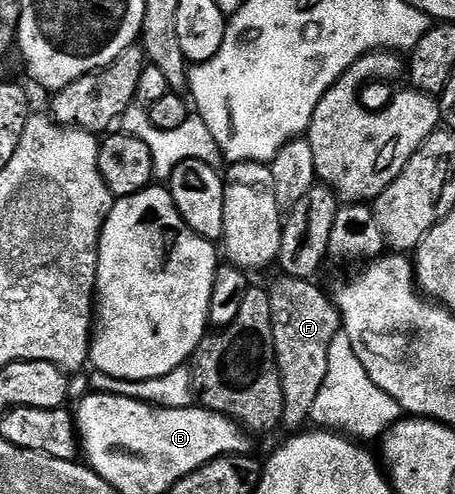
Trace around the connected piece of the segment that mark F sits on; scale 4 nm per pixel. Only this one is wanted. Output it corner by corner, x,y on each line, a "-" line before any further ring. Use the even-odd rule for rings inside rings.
280,275
272,286
268,287
270,296
270,314
274,326
274,348
275,357
278,360
278,370
281,376
282,386
282,427
286,433
300,433
310,421
314,401
325,382
325,376
328,375
328,354
329,347
336,334
340,333
342,327
342,318
339,315
339,309
334,301
315,285
314,281
299,277
289,277

